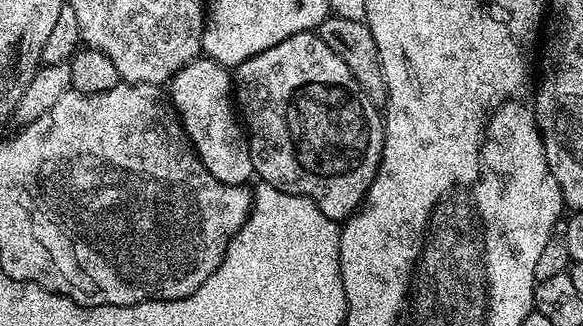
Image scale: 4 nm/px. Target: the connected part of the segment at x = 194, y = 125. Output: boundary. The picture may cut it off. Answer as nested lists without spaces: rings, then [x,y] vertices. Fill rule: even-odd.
[[[199,56],[195,61],[187,63],[179,73],[171,79],[171,101],[173,109],[176,110],[181,124],[185,128],[185,135],[193,142],[197,149],[197,159],[205,165],[207,172],[215,176],[228,186],[244,186],[254,177],[253,161],[249,151],[249,139],[242,123],[239,121],[239,110],[235,105],[235,91],[230,71],[218,62],[212,62],[209,58]]]

